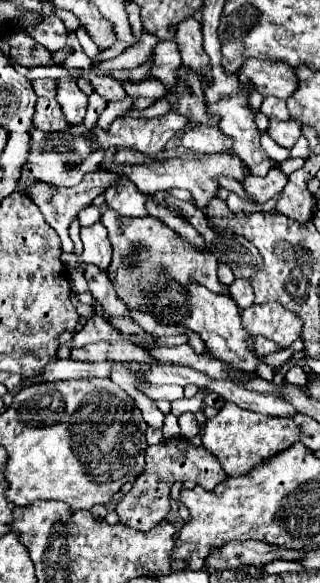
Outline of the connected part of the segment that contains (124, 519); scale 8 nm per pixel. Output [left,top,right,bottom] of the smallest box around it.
[115,437,225,531]

